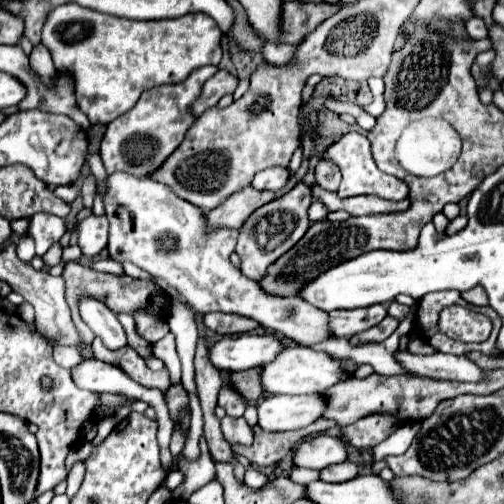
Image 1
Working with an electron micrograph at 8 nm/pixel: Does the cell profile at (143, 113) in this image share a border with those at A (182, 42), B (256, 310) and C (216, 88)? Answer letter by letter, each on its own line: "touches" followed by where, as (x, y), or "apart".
A: touches (159, 85)
B: touches (128, 173)
C: touches (200, 93)

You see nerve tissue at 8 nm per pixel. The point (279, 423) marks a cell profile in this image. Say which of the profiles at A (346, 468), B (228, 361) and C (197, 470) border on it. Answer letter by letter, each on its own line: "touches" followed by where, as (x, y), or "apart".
A: apart
B: apart
C: apart

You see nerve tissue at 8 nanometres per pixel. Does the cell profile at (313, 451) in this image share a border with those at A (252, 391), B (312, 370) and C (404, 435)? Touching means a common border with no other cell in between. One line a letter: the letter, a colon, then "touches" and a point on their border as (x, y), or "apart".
A: apart
B: apart
C: apart

